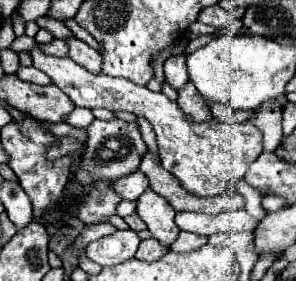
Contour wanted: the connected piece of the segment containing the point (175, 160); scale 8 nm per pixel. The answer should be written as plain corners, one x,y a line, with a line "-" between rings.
35,45
29,49
33,67
47,73
53,83
67,93
67,97
75,103
75,107
103,107
109,111
129,111
135,115
143,115
149,119
149,123
155,129
157,145
159,145
159,157
163,167
173,173
179,183
201,197
213,197
219,193
225,193
229,189
229,183
233,179
241,179
245,175
245,169
251,161
255,161
261,155
261,131
251,123
221,123
219,119
211,121
191,121
175,101
169,101
163,93
153,93
147,87
135,85
129,79
121,77
109,77
109,75
93,75
81,65
77,65
71,57
49,57
41,53
41,49

